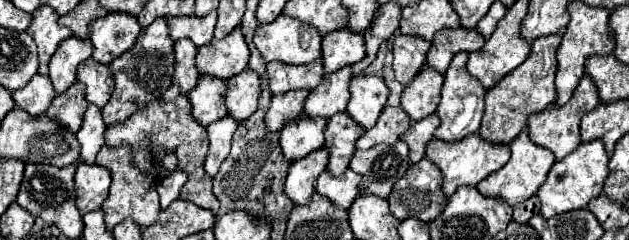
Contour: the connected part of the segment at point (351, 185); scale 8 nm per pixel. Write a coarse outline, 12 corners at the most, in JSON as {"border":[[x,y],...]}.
{"border":[[324,170],[316,192],[348,210],[360,194],[360,176]]}

